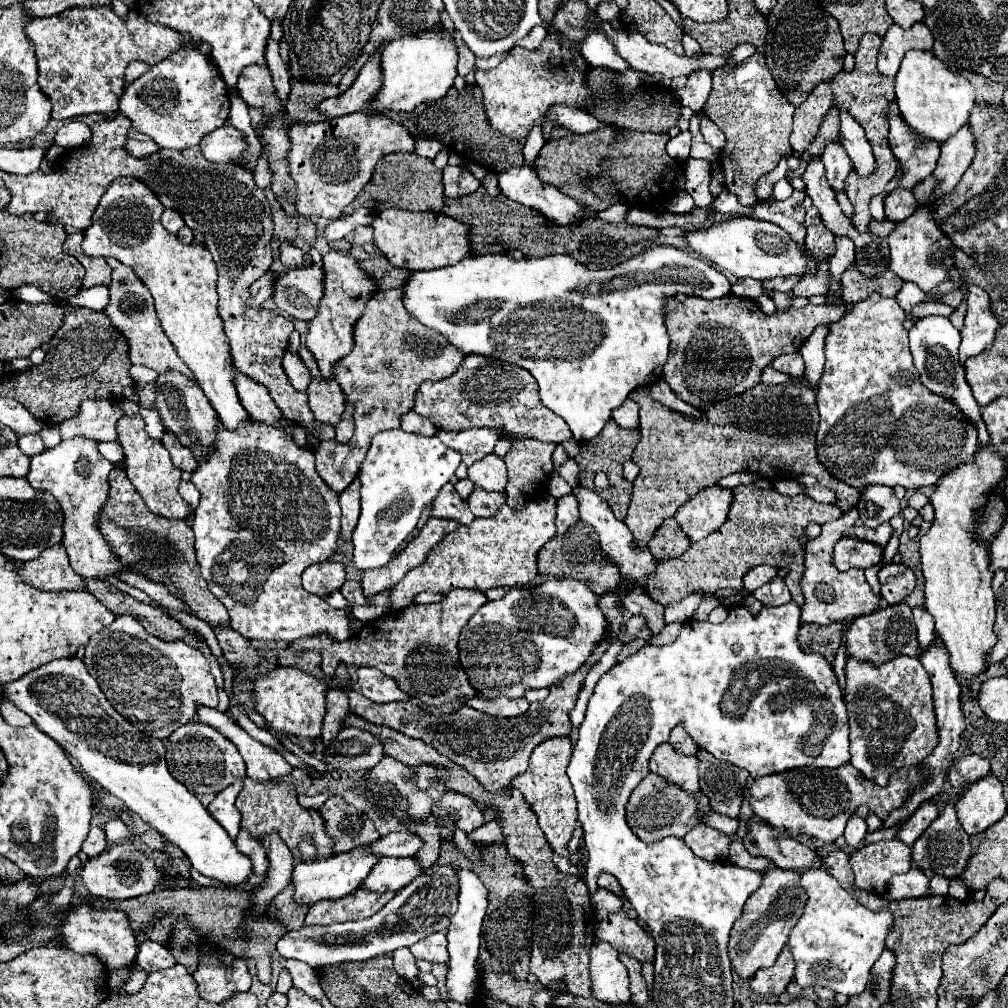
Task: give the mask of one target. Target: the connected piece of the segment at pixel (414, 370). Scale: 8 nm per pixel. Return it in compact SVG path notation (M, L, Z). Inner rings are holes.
M401 288L377 292L365 306L363 316L353 326L353 350L333 366L347 404L353 406L355 434L349 444L321 442L315 450L315 468L333 492L343 492L357 476L371 440L381 430L399 428L401 416L413 408L413 394L425 380L445 380L457 372L463 356L445 344L443 336L423 328L405 312Z

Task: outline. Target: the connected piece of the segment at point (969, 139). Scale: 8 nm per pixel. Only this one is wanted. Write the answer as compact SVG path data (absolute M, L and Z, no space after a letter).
M965 124L957 134L953 134L947 142L941 144L941 156L933 172L939 180L937 188L939 196L955 188L955 184L961 180L973 158L975 158L975 134L971 132L971 126Z

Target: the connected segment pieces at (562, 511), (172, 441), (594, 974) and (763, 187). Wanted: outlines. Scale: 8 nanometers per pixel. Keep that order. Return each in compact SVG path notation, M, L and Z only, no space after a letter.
M573 494L557 498L556 514L557 534L565 533L569 526L573 526L573 520L579 520L577 500Z
M163 430L163 446L169 450L169 454L171 454L171 460L173 460L173 464L177 466L177 468L181 468L181 470L187 470L187 472L193 472L195 468L197 468L197 460L193 458L193 452L191 452L191 448L189 446L183 446L179 440L177 440L177 436L175 434L171 434L169 430Z
M597 940L591 946L591 984L593 994L607 1004L627 1004L629 1000L629 978L627 970L619 960L615 948L607 942Z
M777 166L773 172L769 172L769 174L765 174L765 176L761 176L761 178L759 178L757 188L755 188L755 192L757 192L757 198L759 198L759 200L769 198L769 196L771 196L771 192L773 192L775 182L779 182L781 178L785 178L785 176L787 176L787 172L779 172L779 170L781 170L781 166Z

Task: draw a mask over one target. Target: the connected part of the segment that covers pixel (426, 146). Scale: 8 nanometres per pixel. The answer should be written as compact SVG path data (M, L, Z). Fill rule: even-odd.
M417 138L415 140L415 154L425 156L425 158L435 158L435 154L443 148L437 140L427 140L427 138Z

